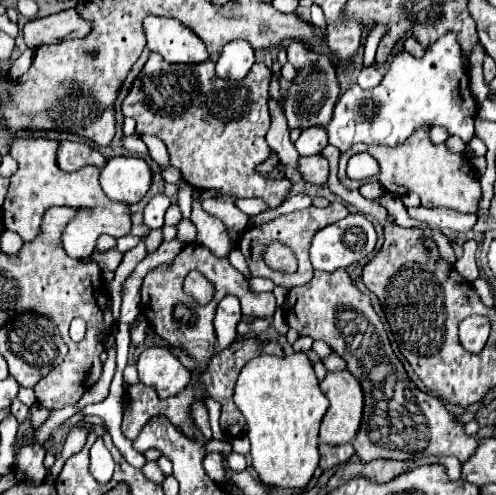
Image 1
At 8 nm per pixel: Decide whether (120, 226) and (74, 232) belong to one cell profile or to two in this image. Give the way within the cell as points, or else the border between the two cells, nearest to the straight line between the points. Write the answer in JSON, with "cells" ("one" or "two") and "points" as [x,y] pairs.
{"cells":"one","points":[[98,222]]}

